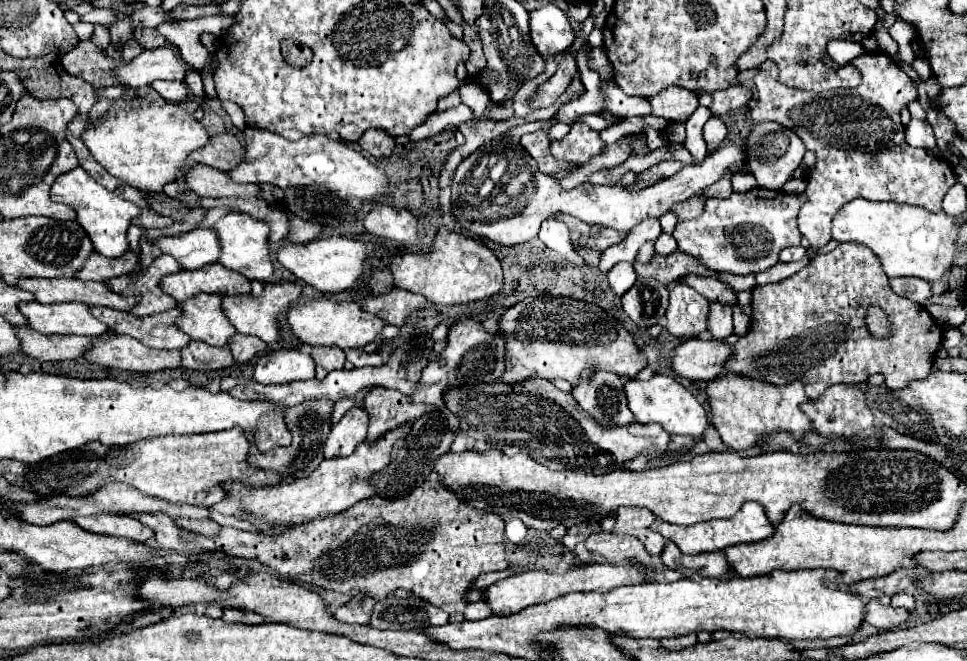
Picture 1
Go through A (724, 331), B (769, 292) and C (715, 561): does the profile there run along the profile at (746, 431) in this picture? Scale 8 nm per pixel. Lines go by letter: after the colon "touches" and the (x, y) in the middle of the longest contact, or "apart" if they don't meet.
A: apart
B: touches (770, 381)
C: apart

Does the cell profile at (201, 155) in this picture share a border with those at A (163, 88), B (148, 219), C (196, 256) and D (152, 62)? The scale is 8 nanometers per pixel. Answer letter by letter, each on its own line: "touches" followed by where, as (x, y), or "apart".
A: apart
B: apart
C: apart
D: apart

